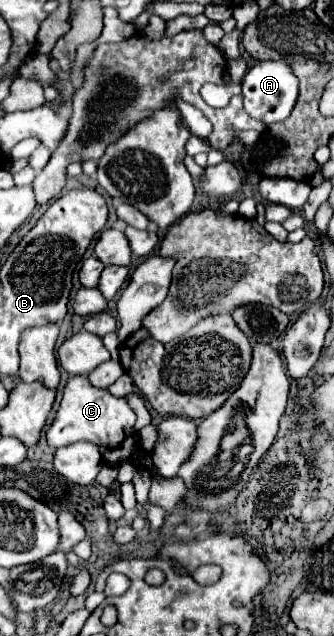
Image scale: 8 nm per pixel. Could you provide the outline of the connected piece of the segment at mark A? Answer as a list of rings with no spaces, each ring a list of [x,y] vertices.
[[[259,62],[253,68],[249,68],[249,72],[243,78],[243,106],[245,112],[255,118],[261,120],[263,124],[275,124],[281,120],[287,120],[287,116],[291,114],[293,106],[297,100],[297,78],[291,72],[291,68],[287,68],[287,64],[281,62]]]

